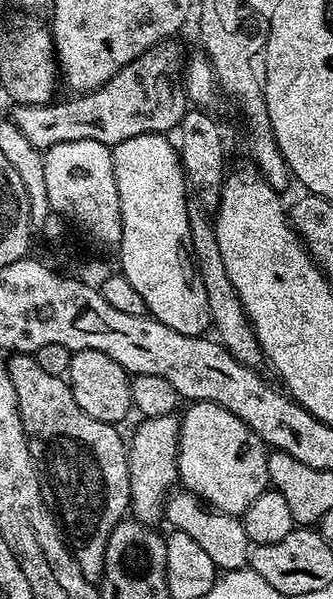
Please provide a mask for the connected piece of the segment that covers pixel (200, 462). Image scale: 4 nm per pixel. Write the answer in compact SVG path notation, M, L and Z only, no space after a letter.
M195 401L186 414L181 414L182 430L178 436L178 475L181 484L191 493L201 497L207 506L219 509L221 513L241 515L260 499L270 485L268 475L268 446L259 439L256 431L248 427L232 411L211 401Z

